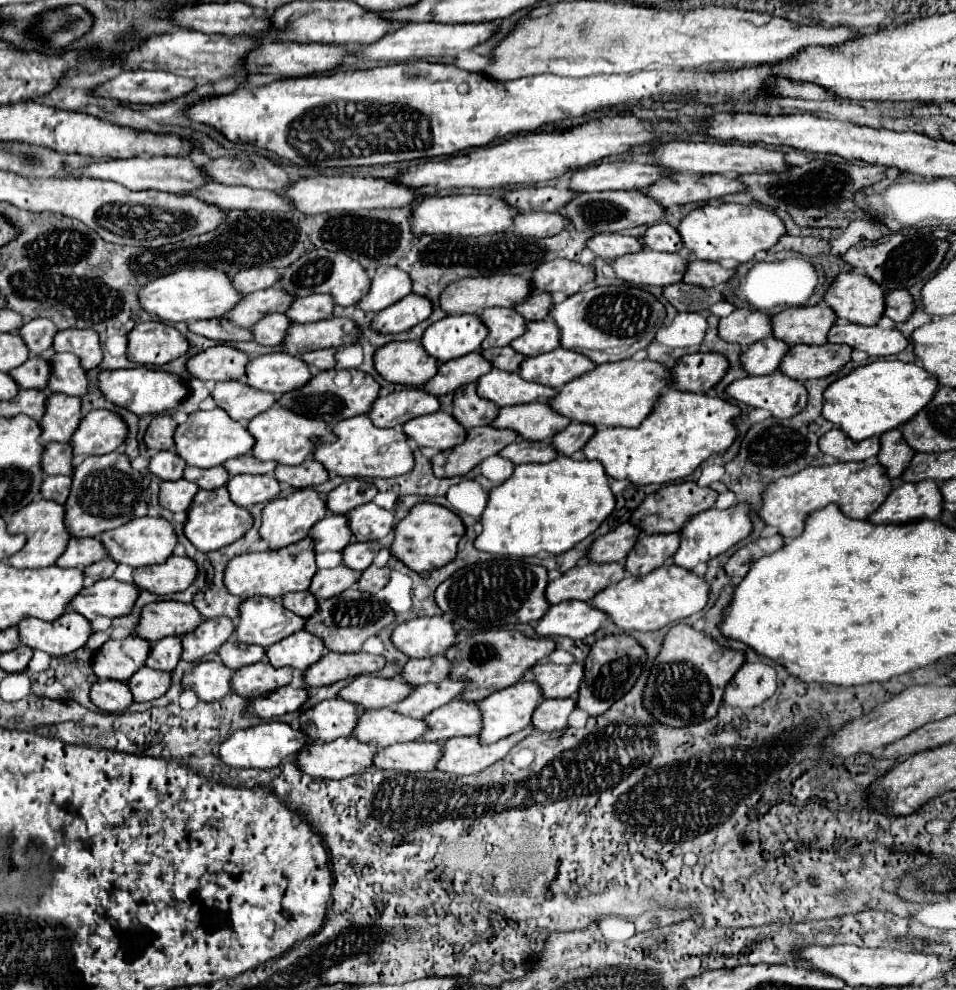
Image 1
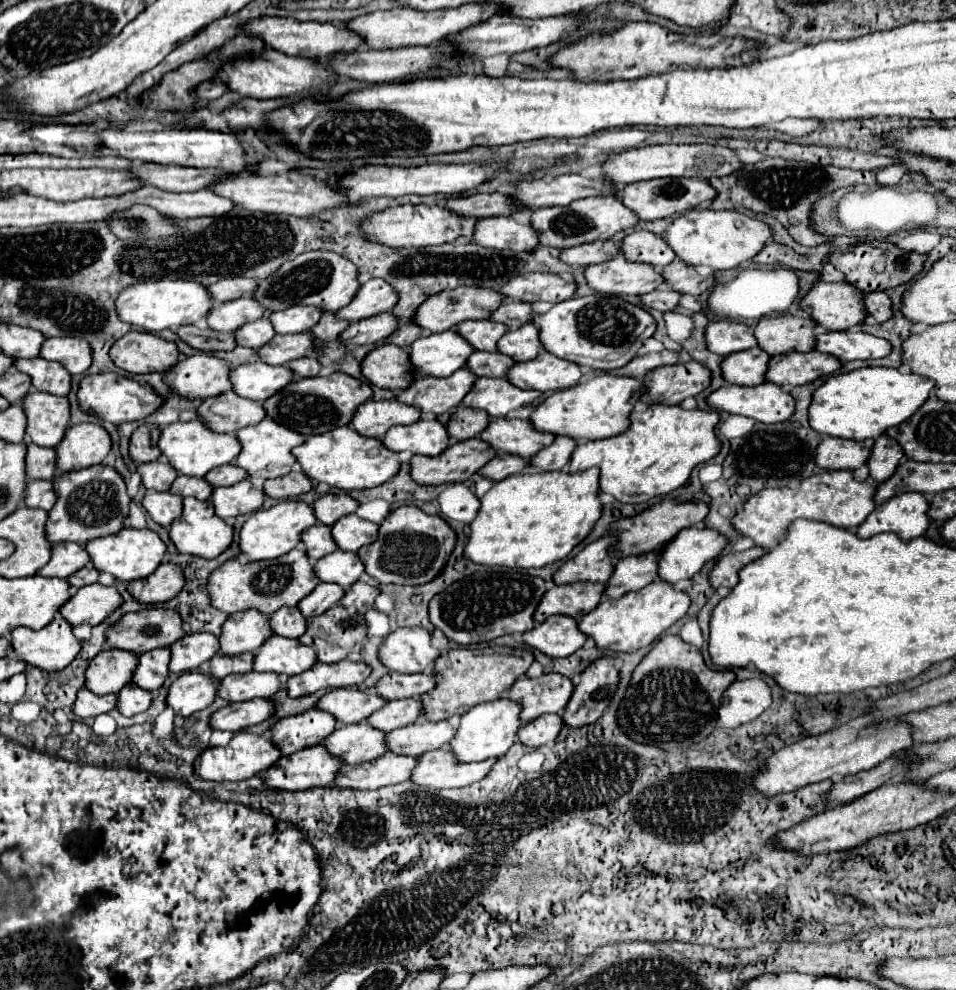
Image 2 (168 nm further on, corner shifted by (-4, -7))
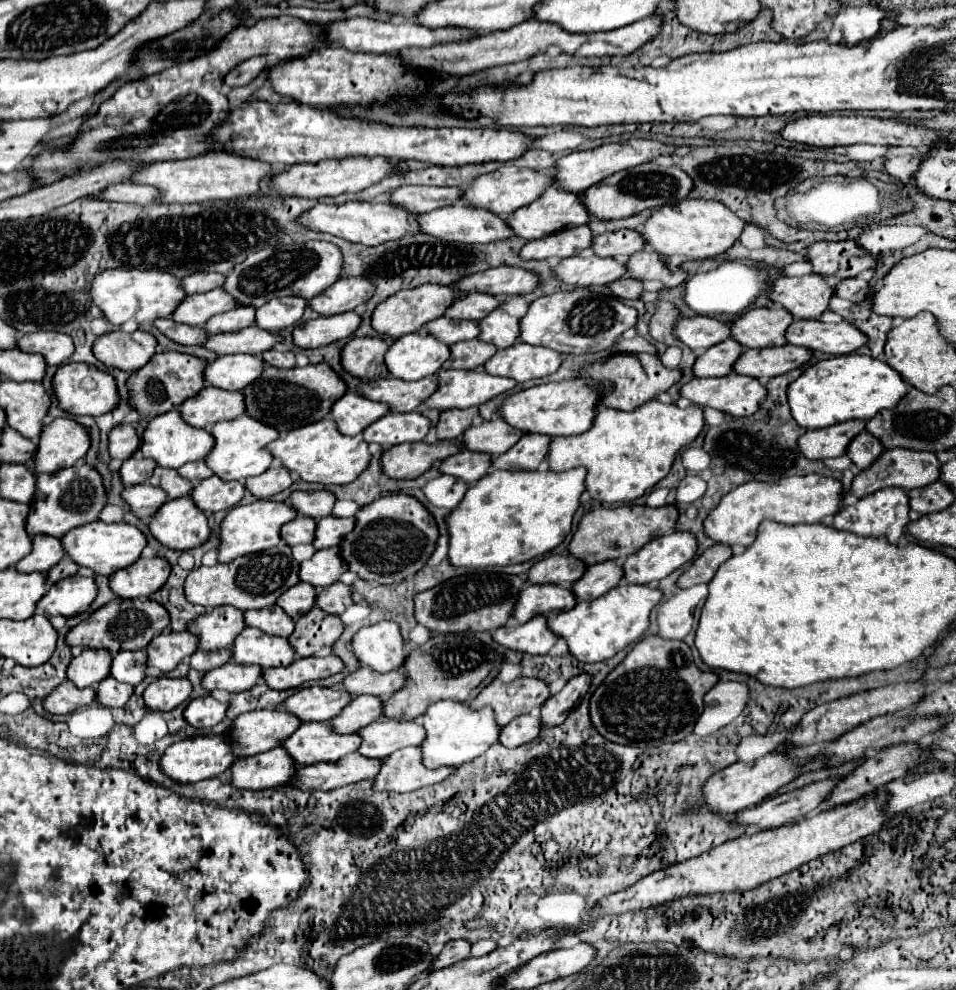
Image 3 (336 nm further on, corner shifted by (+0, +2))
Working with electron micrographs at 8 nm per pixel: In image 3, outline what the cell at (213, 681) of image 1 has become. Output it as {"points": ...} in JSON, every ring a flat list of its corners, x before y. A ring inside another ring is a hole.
{"points":[[160,677,146,687,144,703,154,711,172,711,174,707,188,701,190,693,192,693,192,683,186,677,180,679]]}

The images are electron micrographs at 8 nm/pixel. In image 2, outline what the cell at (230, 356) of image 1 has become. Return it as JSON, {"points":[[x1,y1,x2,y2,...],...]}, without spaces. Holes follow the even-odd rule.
{"points":[[194,354,190,358,178,360,178,364,164,372,162,380,172,392,184,398,204,400,230,390,228,372,230,368,224,360,206,354]]}

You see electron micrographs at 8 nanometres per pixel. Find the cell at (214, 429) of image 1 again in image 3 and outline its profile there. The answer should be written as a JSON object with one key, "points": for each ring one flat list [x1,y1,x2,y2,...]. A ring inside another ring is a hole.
{"points":[[168,411,164,415,156,415,148,425,146,425,146,431,144,431,144,437,142,437,142,447,140,447,140,453,144,457,150,457,150,459,156,459,156,463,160,467,170,467,170,469,178,469,186,463,192,463,192,461,200,461,200,459,206,459,206,455,212,451,214,447,214,437,210,431,206,429,198,429,198,427,190,427,180,411]]}

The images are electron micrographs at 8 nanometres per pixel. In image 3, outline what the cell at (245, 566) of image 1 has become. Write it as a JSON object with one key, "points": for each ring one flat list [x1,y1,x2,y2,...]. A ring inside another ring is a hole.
{"points":[[278,543,272,549,250,553,234,559,232,563,218,563,214,567,198,567,190,571,186,579,186,597,204,607,218,607,218,605,234,605,240,611,248,609,264,609,278,601,278,597,294,587,298,579,300,563,292,557,290,547,286,543]]}

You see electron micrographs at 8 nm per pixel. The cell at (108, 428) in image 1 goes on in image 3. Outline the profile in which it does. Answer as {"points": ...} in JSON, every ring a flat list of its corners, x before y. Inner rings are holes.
{"points":[[54,419,42,429,34,467,38,473,54,473,84,459,90,449,90,433,72,419]]}

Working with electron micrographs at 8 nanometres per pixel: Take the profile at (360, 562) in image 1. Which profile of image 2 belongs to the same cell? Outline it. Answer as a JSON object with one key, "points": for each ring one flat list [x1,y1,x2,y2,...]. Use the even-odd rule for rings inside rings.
{"points":[[336,550,336,552,320,558,314,564,314,572,320,582,338,584,346,590,346,588,350,588,350,584,354,584,362,576,364,564,358,560,356,552]]}

